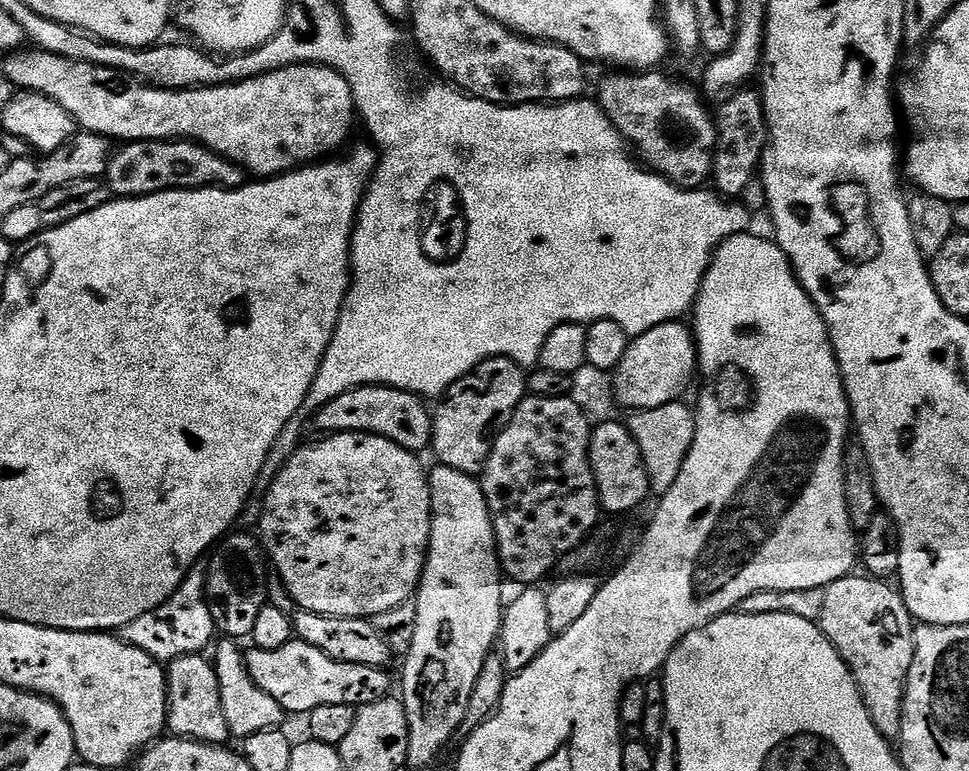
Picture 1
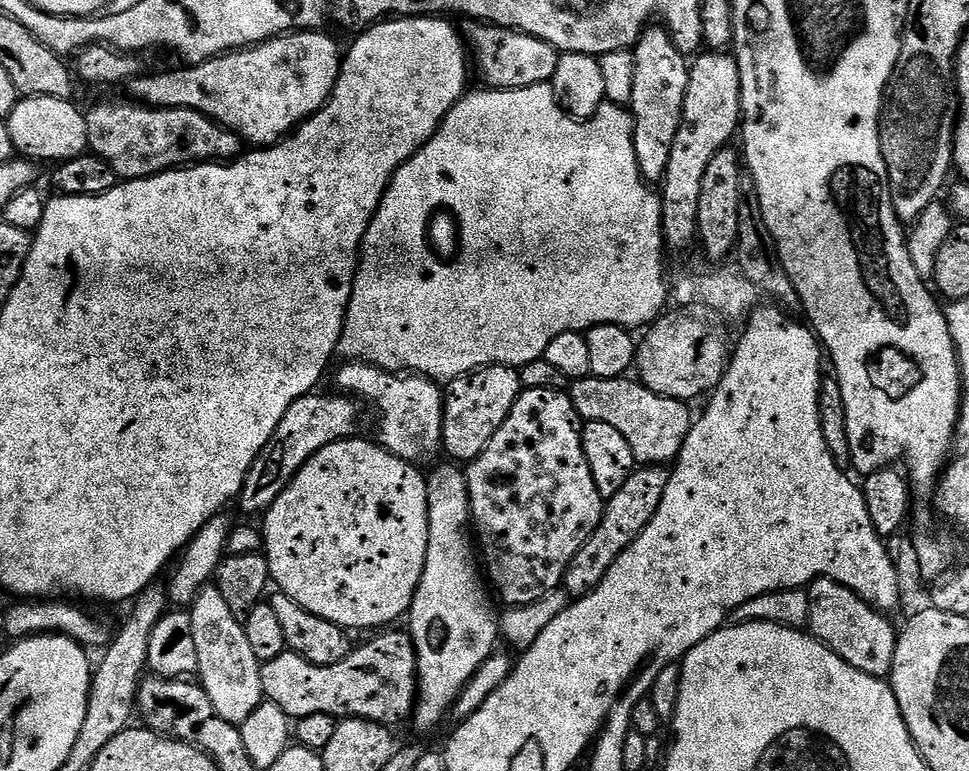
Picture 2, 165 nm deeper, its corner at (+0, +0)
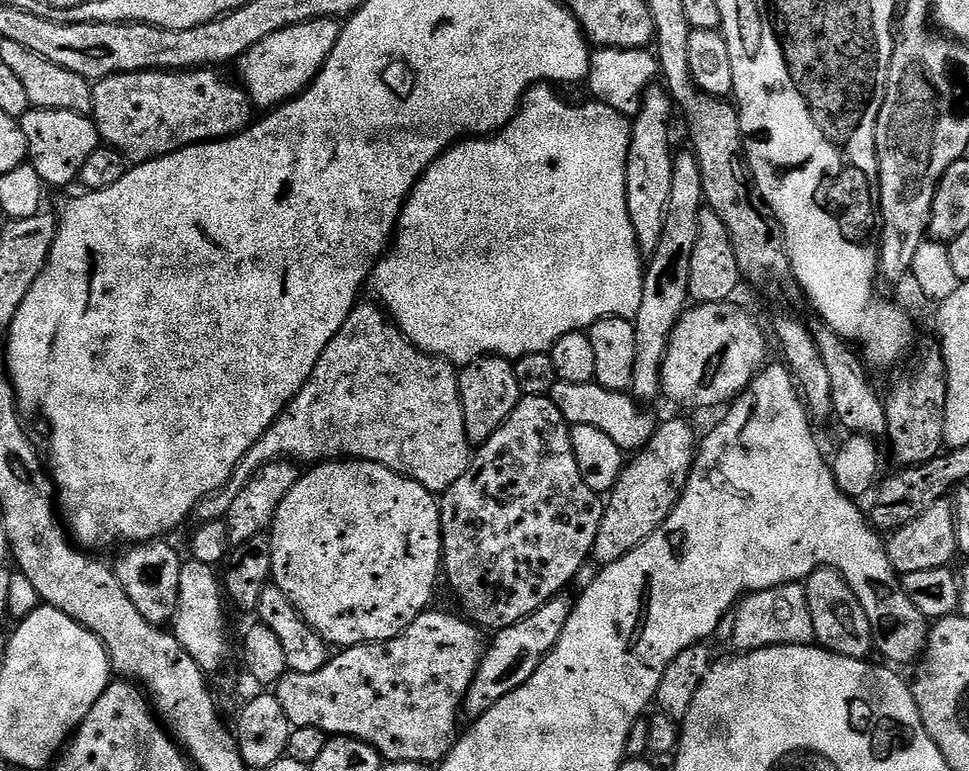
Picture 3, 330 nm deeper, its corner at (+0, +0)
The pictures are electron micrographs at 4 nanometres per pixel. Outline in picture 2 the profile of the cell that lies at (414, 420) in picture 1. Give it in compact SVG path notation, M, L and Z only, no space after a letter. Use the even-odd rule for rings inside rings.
M309 394L298 398L286 410L282 422L278 422L278 430L266 442L266 446L256 456L254 466L246 474L244 489L238 497L238 505L244 512L259 517L269 512L282 490L298 474L298 470L318 450L330 446L335 440L346 440L353 435L356 423L360 420L361 405L351 395L335 394L336 396L316 396Z

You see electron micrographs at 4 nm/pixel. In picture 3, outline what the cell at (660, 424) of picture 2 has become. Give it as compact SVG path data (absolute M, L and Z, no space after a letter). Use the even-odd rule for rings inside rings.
M557 380L554 390L550 393L554 406L562 410L562 418L566 418L569 426L598 426L602 434L614 438L618 446L626 454L635 454L642 448L647 448L650 438L655 434L658 420L648 412L643 412L641 405L628 392L606 390L598 383L579 384Z

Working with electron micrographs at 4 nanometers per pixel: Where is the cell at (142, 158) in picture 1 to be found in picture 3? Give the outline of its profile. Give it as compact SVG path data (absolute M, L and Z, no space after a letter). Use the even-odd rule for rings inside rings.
M215 67L193 68L179 72L127 72L121 76L107 76L92 84L92 121L101 141L109 148L117 148L129 161L144 164L174 154L186 146L205 144L208 140L224 140L243 132L253 123L254 105L239 83L220 80Z

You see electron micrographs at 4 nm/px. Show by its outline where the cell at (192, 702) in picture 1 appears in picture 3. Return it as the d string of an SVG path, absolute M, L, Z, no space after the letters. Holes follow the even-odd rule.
M167 539L147 540L145 544L130 544L123 549L117 560L114 560L114 571L122 590L130 594L130 602L146 618L146 622L164 626L176 615L178 600L178 578L182 556L168 545Z

